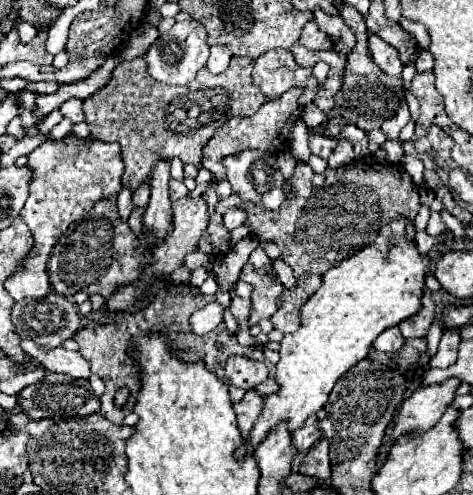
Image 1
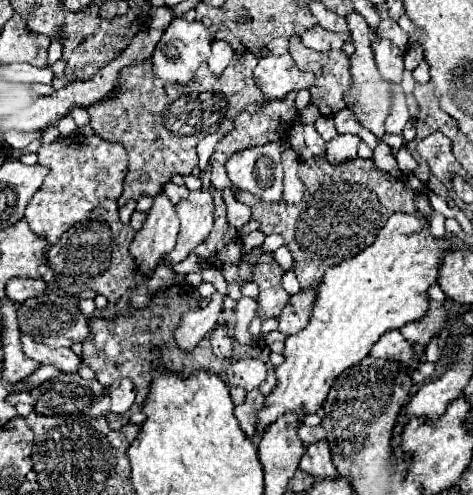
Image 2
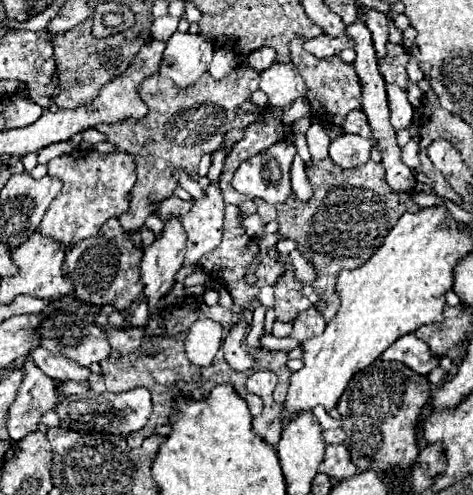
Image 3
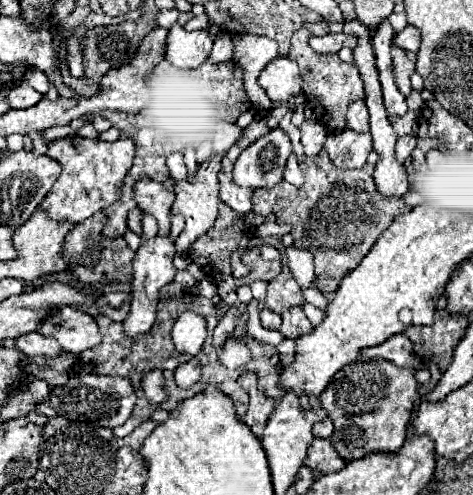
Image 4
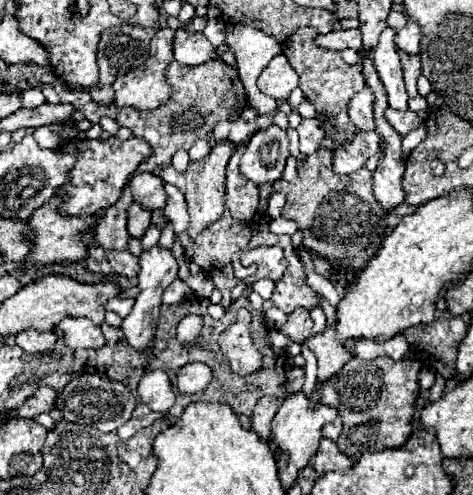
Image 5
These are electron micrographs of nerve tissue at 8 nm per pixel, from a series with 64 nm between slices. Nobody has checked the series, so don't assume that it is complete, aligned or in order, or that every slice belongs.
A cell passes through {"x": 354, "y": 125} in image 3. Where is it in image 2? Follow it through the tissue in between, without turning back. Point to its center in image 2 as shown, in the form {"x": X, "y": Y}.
{"x": 346, "y": 123}

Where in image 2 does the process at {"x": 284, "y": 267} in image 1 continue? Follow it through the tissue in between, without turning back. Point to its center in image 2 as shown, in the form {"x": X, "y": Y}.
{"x": 291, "y": 283}

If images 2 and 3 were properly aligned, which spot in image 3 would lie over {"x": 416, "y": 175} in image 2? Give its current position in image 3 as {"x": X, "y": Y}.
{"x": 422, "y": 176}

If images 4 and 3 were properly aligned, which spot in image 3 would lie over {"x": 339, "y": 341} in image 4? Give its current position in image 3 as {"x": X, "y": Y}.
{"x": 352, "y": 345}

